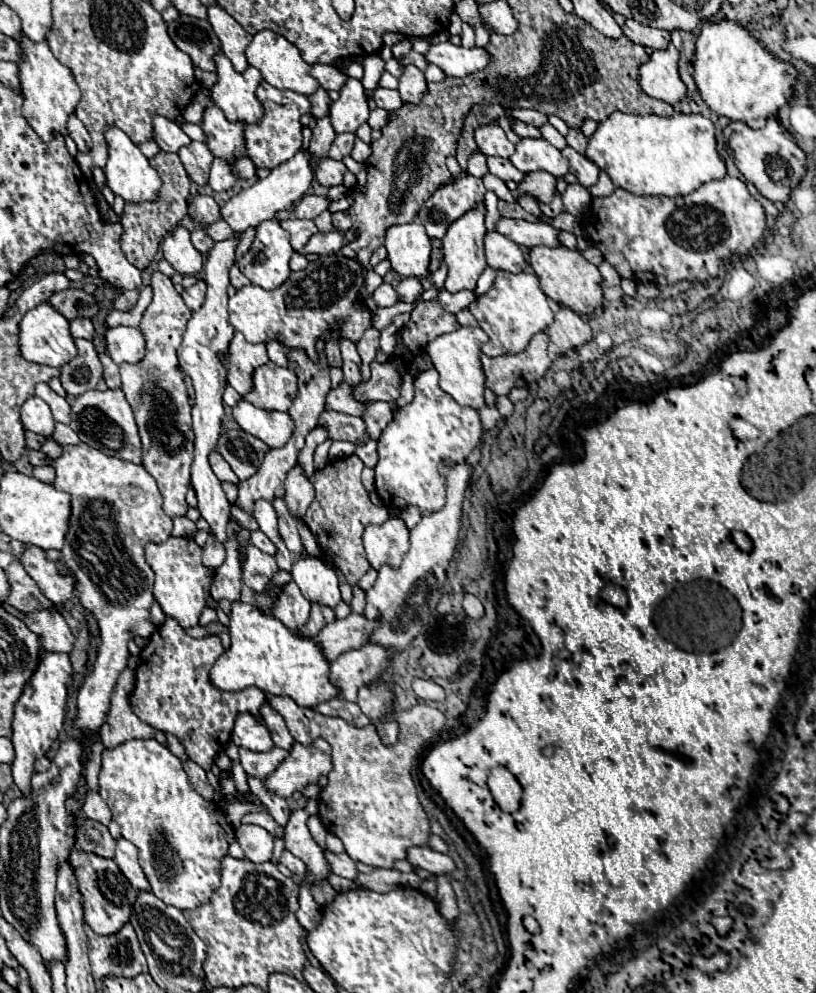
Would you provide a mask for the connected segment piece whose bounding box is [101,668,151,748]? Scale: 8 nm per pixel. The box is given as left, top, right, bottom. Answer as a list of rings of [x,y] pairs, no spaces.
[[[125,668],[115,686],[107,722],[101,728],[101,742],[105,748],[115,748],[133,738],[151,738],[151,726],[141,722],[129,706],[129,690],[133,690],[133,670]]]

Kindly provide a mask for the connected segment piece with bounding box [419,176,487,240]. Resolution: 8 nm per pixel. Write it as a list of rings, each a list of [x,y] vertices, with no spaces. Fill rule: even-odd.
[[[465,176],[437,188],[419,210],[419,220],[423,222],[427,236],[441,240],[457,218],[473,210],[483,200],[485,192],[481,178],[475,176]]]

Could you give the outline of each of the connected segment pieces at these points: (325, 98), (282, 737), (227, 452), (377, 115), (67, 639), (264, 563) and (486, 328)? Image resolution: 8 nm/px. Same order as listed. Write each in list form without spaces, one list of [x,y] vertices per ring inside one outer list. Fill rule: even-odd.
[[[319,88],[317,94],[313,94],[313,98],[309,98],[309,102],[311,102],[311,116],[313,116],[313,118],[319,120],[319,118],[327,116],[331,98],[329,98],[329,94],[327,94],[323,88]]]
[[[263,704],[263,706],[261,706],[261,710],[259,710],[259,718],[261,718],[261,720],[265,722],[265,726],[269,728],[275,746],[285,748],[285,750],[291,750],[291,746],[293,746],[295,740],[293,740],[293,736],[289,734],[289,730],[287,730],[283,718],[281,718],[269,704]]]
[[[229,430],[221,434],[217,450],[231,464],[239,480],[245,480],[259,470],[269,446],[243,430]]]
[[[376,108],[370,112],[370,116],[367,120],[369,126],[374,130],[381,130],[387,120],[389,120],[390,112],[381,108]]]
[[[35,610],[35,612],[29,612],[23,622],[29,626],[29,630],[33,630],[41,636],[43,650],[71,654],[75,636],[71,634],[69,624],[65,622],[65,618],[59,612]]]
[[[253,544],[247,546],[243,560],[243,582],[259,594],[277,594],[279,588],[273,584],[273,574],[279,572],[275,556],[261,552]]]
[[[505,270],[497,272],[495,284],[491,286],[491,290],[487,294],[483,294],[477,302],[471,304],[471,314],[475,316],[475,320],[479,322],[479,326],[483,328],[483,332],[489,336],[489,340],[481,346],[481,352],[487,356],[503,356],[503,354],[519,354],[521,350],[527,348],[529,340],[537,334],[543,332],[551,322],[553,322],[553,312],[549,308],[549,298],[541,292],[539,288],[539,278],[533,272],[521,272],[521,274],[511,274]]]

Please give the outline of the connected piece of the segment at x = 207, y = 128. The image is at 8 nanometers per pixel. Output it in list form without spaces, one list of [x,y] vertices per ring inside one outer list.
[[[209,106],[201,124],[207,136],[207,148],[213,156],[235,162],[245,154],[245,136],[243,124],[231,124],[219,106]]]

